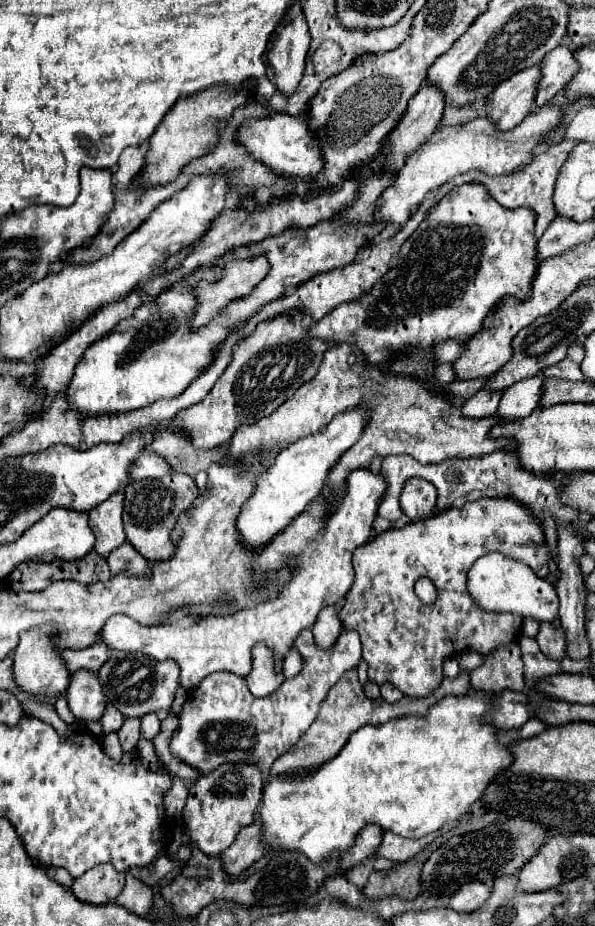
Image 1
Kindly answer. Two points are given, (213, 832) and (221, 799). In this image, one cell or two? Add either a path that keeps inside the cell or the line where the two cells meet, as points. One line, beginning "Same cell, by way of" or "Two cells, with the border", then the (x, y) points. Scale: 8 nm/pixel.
Same cell, by way of (221, 817)

